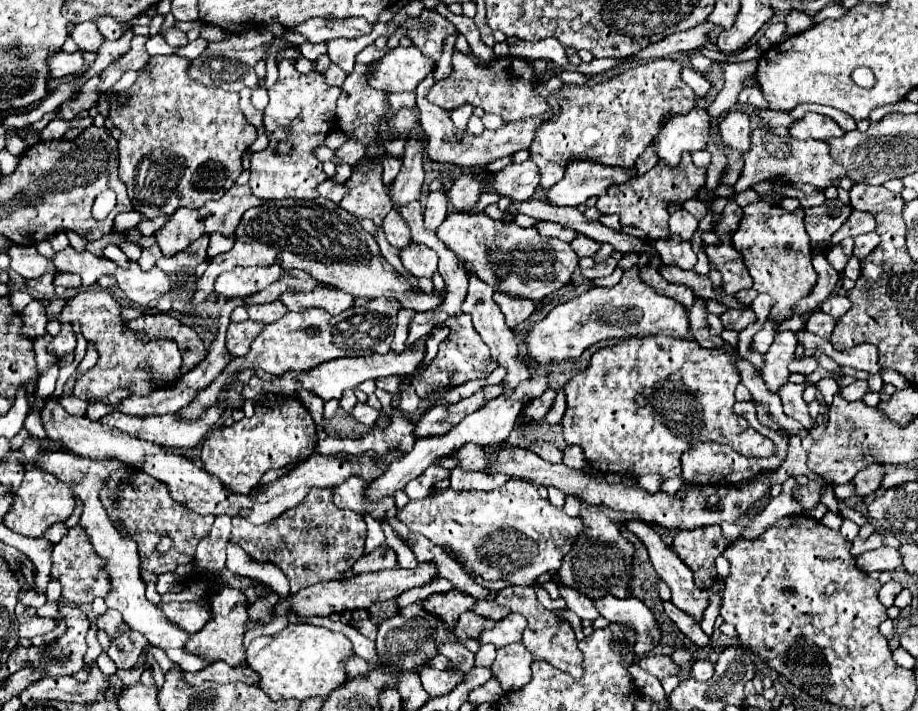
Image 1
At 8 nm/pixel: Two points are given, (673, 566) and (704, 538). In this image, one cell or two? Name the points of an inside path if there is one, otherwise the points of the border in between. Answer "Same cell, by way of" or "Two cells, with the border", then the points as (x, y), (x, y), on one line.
Two cells, with the border (671, 546), (672, 550), (679, 556), (679, 559), (694, 573), (695, 585), (699, 589), (708, 590)

